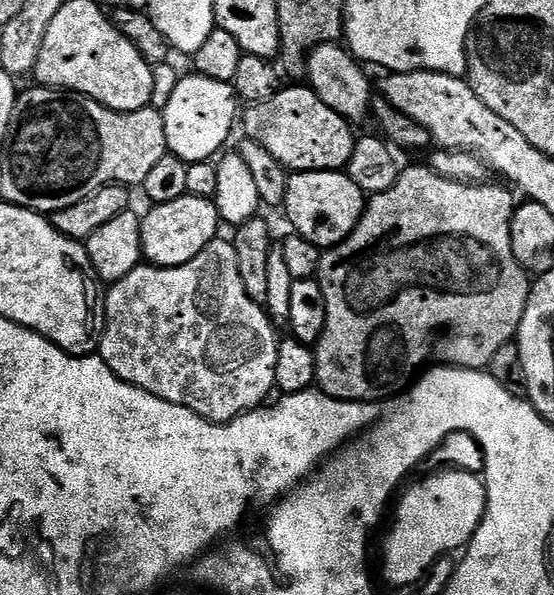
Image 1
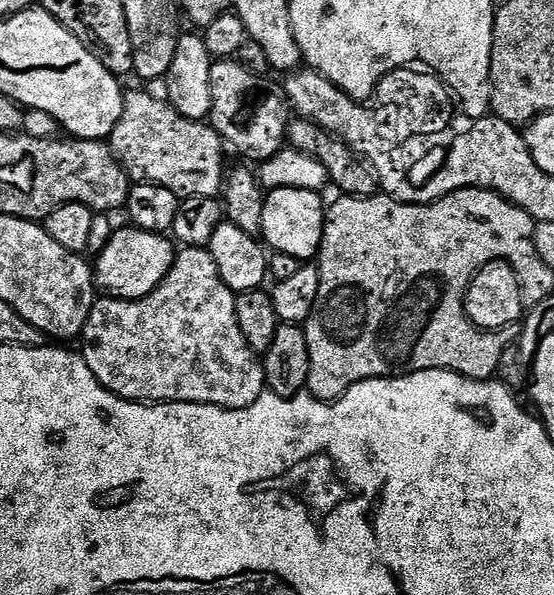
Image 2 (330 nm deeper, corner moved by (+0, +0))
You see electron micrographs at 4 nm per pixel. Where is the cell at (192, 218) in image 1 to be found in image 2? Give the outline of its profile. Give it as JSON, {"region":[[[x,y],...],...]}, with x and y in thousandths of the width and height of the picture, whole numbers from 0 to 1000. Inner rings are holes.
{"region":[[[226,380],[224,385],[204,388],[191,420],[170,437],[170,462],[173,482],[190,499],[204,504],[255,504],[269,497],[280,484],[296,472],[300,461],[309,454],[310,442],[318,437],[319,418],[310,417],[312,405],[301,395],[285,390],[265,390],[255,383]]]}

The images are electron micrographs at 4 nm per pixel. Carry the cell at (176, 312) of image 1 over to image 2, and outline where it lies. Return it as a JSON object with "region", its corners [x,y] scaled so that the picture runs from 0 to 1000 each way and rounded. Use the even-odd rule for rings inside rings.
{"region":[[[327,415],[318,427],[318,437],[310,442],[309,454],[300,467],[269,497],[258,497],[255,504],[204,504],[200,501],[175,503],[162,521],[162,534],[155,541],[148,560],[152,587],[148,597],[155,615],[170,622],[170,635],[193,659],[204,659],[208,666],[218,666],[224,672],[240,676],[309,676],[312,679],[384,679],[395,686],[449,686],[451,681],[473,664],[478,664],[477,615],[471,600],[437,568],[437,555],[430,555],[430,528],[426,526],[428,492],[415,489],[408,474],[394,461],[394,447],[386,447],[386,434],[374,417]]]}

